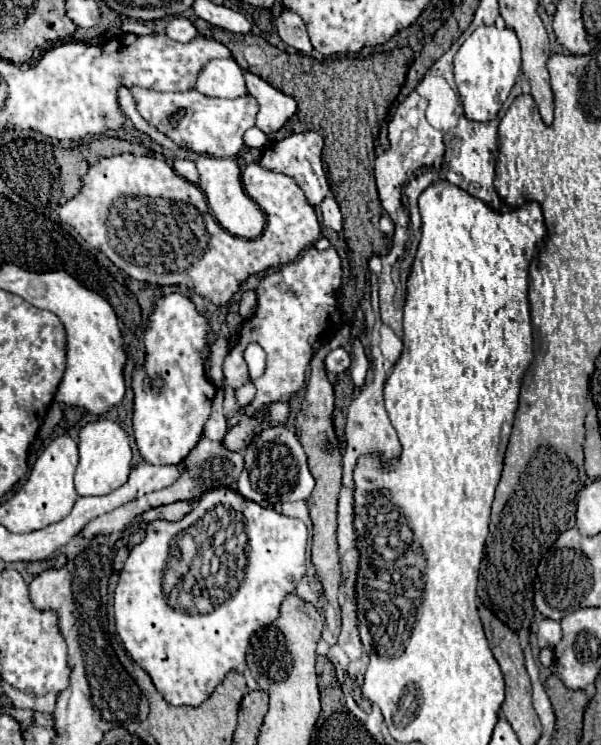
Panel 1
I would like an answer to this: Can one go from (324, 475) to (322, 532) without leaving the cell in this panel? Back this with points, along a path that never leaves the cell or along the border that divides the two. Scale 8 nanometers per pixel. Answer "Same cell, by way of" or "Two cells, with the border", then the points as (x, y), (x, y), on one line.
Same cell, by way of (322, 504)

